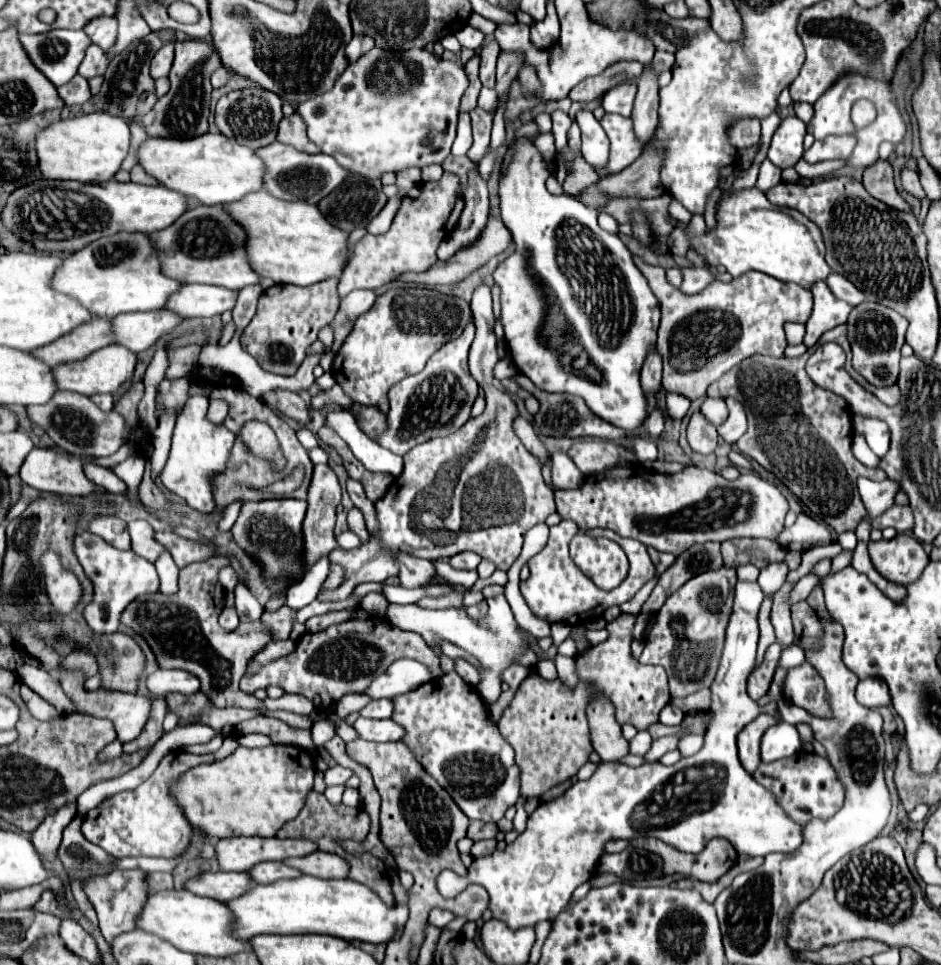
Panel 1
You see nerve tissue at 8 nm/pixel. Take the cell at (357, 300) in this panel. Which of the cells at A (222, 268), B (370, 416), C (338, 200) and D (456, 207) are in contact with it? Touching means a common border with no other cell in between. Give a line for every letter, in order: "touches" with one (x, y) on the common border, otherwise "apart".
A: apart
B: apart
C: apart
D: touches (357, 290)

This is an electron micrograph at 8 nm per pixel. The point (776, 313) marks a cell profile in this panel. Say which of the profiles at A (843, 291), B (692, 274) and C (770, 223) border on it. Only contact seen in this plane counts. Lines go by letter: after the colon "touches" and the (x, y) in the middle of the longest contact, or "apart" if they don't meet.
A: apart
B: touches (699, 292)
C: touches (773, 277)

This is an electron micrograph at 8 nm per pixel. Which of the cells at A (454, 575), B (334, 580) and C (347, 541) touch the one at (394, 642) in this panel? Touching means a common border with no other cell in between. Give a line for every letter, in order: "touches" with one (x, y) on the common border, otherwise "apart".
A: apart
B: apart
C: apart

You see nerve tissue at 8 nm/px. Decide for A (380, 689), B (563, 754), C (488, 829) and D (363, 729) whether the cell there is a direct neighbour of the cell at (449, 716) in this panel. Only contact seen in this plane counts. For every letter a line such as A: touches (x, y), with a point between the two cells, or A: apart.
A: touches (414, 688)
B: touches (514, 756)
C: touches (482, 821)
D: touches (401, 725)

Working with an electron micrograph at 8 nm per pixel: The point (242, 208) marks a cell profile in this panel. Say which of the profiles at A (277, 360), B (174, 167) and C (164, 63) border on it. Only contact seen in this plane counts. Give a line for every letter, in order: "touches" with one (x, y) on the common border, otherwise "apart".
A: touches (307, 285)
B: touches (244, 197)
C: apart

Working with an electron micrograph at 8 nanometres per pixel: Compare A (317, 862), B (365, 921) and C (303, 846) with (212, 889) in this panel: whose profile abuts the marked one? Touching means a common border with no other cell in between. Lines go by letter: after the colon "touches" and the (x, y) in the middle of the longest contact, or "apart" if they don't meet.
A: apart
B: touches (242, 895)
C: touches (233, 871)

